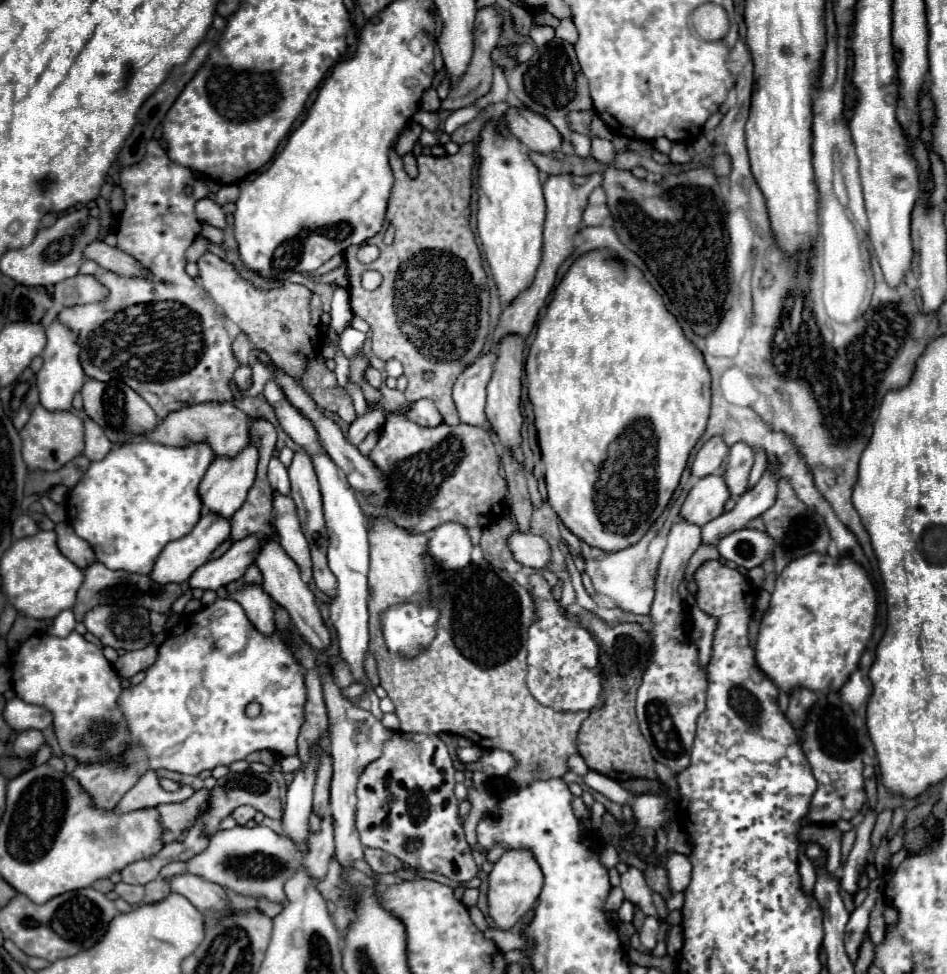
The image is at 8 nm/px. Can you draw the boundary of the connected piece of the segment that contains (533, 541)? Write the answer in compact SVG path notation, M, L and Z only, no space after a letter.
M515 532L509 538L509 548L515 560L527 568L545 568L551 562L551 546L541 536Z

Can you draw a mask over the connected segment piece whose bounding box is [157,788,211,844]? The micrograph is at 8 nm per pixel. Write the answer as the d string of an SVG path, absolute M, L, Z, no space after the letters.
M203 788L203 790L197 790L191 798L187 798L181 804L159 804L157 808L165 828L163 842L165 844L175 842L189 826L193 826L193 822L207 812L209 798L211 798L211 792Z

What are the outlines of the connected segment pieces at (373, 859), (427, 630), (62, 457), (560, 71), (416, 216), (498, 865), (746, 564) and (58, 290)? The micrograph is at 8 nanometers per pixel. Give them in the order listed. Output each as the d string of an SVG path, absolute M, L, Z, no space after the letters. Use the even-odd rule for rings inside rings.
M365 848L365 862L373 868L373 872L377 874L385 874L385 872L395 872L403 868L403 862L383 850L375 850L375 848Z
M413 604L395 606L383 616L383 636L391 652L405 658L421 654L435 634L437 610L419 610Z
M37 404L31 410L27 424L21 428L23 438L23 460L29 470L57 470L65 462L73 460L83 452L83 422L71 410L47 410L45 406Z
M553 38L545 48L541 48L539 60L537 64L533 64L529 70L525 66L525 74L513 76L513 70L509 70L507 74L507 82L509 82L509 90L531 110L539 112L545 118L563 118L573 110L591 110L593 102L589 98L589 86L587 86L587 78L583 76L573 44L561 40L561 38Z
M467 142L461 146L461 150L455 156L419 156L419 176L411 180L405 170L401 156L391 150L389 162L393 168L395 184L391 190L387 214L385 214L385 226L381 232L377 232L373 238L369 238L369 244L375 244L381 250L381 256L371 264L357 262L355 254L359 246L349 246L343 256L345 264L349 268L349 300L351 310L361 316L369 328L371 328L371 340L373 340L373 354L381 360L397 358L403 364L403 374L407 376L409 384L405 388L405 398L415 402L421 398L429 398L435 402L437 410L443 414L445 422L455 424L455 404L451 398L451 388L461 370L469 366L477 356L481 354L481 348L487 338L489 328L489 290L487 290L487 276L481 266L479 248L475 244L473 232L469 228L469 200L471 200L471 170L475 164L473 158L475 144ZM393 224L395 226L395 242L391 246L383 244L385 228ZM365 270L377 270L383 276L383 282L377 290L367 292L361 286L361 274ZM431 374L429 380L423 376Z
M505 850L505 854L495 862L489 874L489 914L497 928L511 930L525 912L529 912L541 894L543 872L531 850Z
M749 528L727 534L717 542L719 556L745 570L759 566L769 556L769 550L773 550L773 538L765 532Z
M73 276L67 282L59 282L53 292L53 300L61 308L71 308L77 304L91 304L101 302L109 296L109 290L99 284L93 276Z

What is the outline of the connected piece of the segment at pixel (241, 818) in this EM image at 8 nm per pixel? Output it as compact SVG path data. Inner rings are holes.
M237 806L235 810L233 810L233 818L235 818L235 822L237 824L247 824L249 820L253 820L253 816L255 816L255 808L253 806Z

